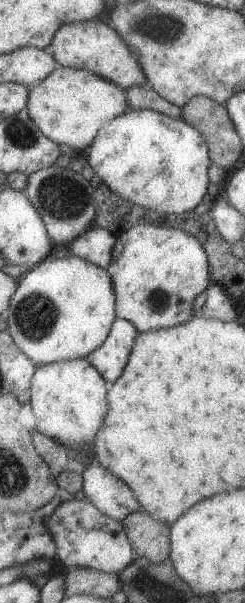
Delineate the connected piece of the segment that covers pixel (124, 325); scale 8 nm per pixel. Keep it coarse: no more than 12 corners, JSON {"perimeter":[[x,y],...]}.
{"perimeter":[[116,318],[86,357],[109,384],[122,376],[138,333]]}

